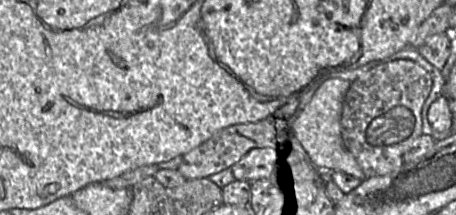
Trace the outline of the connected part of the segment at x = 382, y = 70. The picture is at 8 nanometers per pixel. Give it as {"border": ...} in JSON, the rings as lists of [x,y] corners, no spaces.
{"border":[[[399,59],[377,65],[351,82],[343,102],[341,135],[365,178],[400,169],[404,155],[423,134],[422,107],[433,85],[430,74],[417,63]]]}

